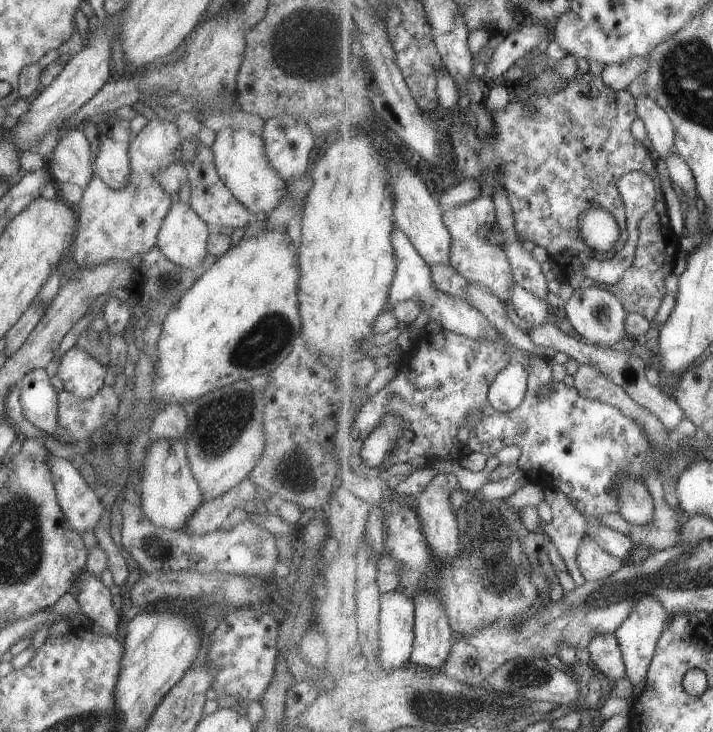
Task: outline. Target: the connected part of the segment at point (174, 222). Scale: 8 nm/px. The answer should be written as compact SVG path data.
M178 200L170 204L169 210L163 217L156 236L156 245L167 260L177 266L188 268L197 278L203 272L201 261L205 258L205 254L208 254L206 238L210 232L211 229L193 212L189 203Z

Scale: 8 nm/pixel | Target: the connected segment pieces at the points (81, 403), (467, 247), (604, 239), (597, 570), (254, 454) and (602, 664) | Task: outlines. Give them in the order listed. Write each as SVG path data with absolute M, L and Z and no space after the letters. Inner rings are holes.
M103 385L91 398L81 400L65 388L56 391L57 433L53 436L59 442L75 442L102 429L119 407L114 390Z
M482 195L471 202L444 211L444 220L452 234L450 264L471 282L487 285L503 302L511 298L516 278L505 248L491 244L478 230L496 222L496 204L494 197Z
M593 205L580 216L580 235L593 250L609 252L615 248L621 230L615 216L601 205Z
M589 536L581 541L577 560L588 581L603 580L625 566L623 559L611 555Z
M245 381L213 389L196 399L188 400L183 406L187 422L187 440L195 444L213 446L187 446L188 465L199 487L202 502L227 492L249 474L264 445L261 432L262 396L259 388L251 387Z
M610 633L596 636L588 646L592 662L612 680L618 681L628 676L628 668L617 636Z

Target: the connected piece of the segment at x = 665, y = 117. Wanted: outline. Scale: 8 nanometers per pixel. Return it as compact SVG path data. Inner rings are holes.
M649 94L641 95L636 100L638 116L641 117L648 128L648 138L652 149L659 154L659 158L666 158L675 151L676 128L666 109Z

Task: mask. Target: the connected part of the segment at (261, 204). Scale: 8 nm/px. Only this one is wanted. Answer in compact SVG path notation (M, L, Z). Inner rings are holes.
M226 128L216 132L210 147L214 165L221 182L229 192L253 214L268 215L287 192L284 180L266 162L263 141L252 130Z

